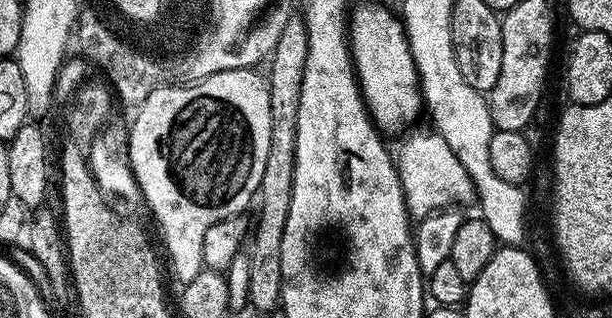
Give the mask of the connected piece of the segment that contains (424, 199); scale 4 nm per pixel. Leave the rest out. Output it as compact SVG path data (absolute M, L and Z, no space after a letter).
M426 129L419 133L407 132L401 138L403 141L398 153L396 149L396 164L406 196L406 209L414 219L427 217L430 213L437 213L439 209L448 209L455 203L462 203L458 201L473 202L476 197L472 179L468 171L464 171L464 163L456 159L452 147L444 143L441 135Z

